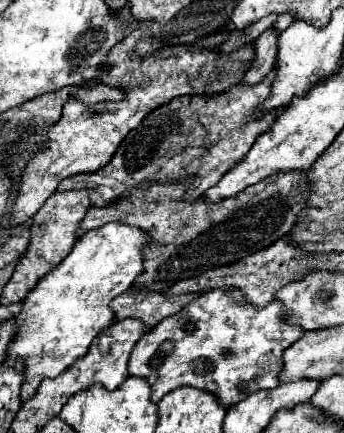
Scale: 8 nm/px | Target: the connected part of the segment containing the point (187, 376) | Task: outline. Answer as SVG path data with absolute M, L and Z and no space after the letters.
M215 289L195 297L175 317L167 317L147 331L131 351L129 375L149 381L153 403L173 389L191 385L215 393L219 403L229 409L255 391L279 385L283 351L303 333L303 329L287 325L279 301L257 309L247 305L237 289Z

